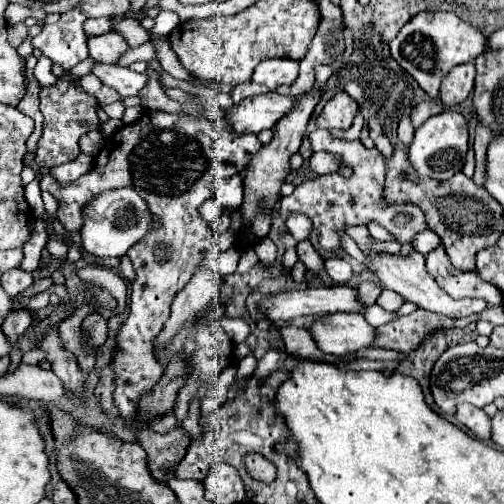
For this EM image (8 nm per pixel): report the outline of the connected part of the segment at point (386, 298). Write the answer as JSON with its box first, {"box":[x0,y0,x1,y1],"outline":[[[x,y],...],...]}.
{"box":[376,289,404,312],"outline":[[[384,289],[378,297],[376,304],[387,311],[394,312],[397,311],[404,302],[403,297],[395,293],[395,291]]]}

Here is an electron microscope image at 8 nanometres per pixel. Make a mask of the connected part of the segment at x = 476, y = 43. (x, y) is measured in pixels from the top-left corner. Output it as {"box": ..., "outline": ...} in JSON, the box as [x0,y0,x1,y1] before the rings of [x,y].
{"box":[389,11,485,97],"outline":[[[421,11],[409,23],[403,25],[399,35],[389,43],[391,57],[419,83],[419,87],[431,97],[439,97],[441,79],[461,63],[475,61],[485,49],[485,37],[469,23],[463,23],[453,11]]]}

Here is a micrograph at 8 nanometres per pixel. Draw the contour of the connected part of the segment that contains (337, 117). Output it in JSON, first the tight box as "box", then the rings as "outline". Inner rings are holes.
{"box":[317,89,359,129],"outline":[[[341,89],[323,107],[321,115],[317,117],[317,125],[321,129],[349,129],[357,109],[359,105]]]}

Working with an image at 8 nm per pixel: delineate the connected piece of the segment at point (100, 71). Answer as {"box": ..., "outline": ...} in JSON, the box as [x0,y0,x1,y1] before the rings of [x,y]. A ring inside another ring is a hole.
{"box":[91,63,147,97],"outline":[[[95,63],[95,69],[91,73],[97,75],[105,85],[113,87],[123,97],[137,95],[139,89],[143,89],[147,83],[145,73],[135,73],[135,71],[129,71],[127,67],[121,67],[121,65]]]}

